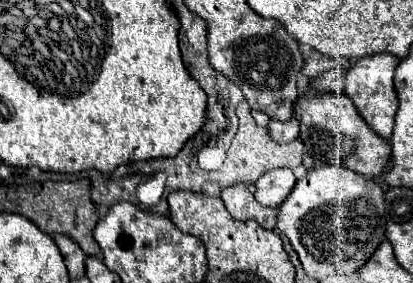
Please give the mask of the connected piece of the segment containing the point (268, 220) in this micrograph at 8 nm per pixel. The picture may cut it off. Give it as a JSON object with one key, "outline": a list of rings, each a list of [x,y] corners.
{"outline":[[[232,184],[222,188],[222,200],[234,220],[256,220],[262,228],[274,230],[278,208],[268,208],[256,202],[254,184]]]}

